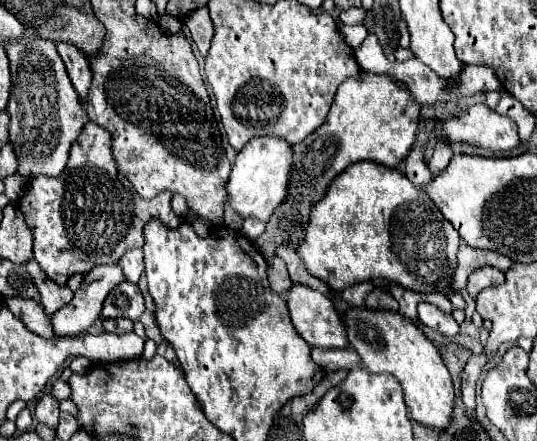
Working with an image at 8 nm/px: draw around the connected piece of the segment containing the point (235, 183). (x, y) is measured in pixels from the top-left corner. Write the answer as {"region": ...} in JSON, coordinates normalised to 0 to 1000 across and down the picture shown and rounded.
{"region":[[[493,304],[460,322],[460,331],[441,349],[438,372],[430,381],[430,399],[423,413],[426,463],[453,490],[453,494],[482,494],[497,503],[512,472],[534,449],[534,413],[546,376],[546,336],[531,313]]]}

